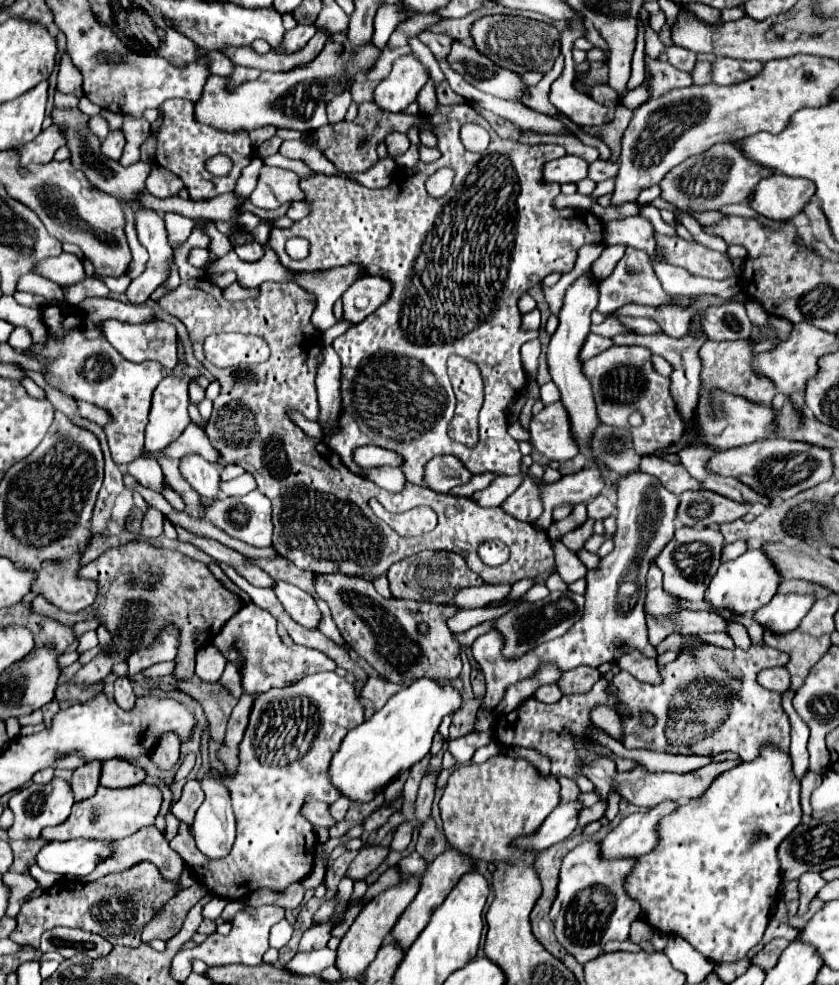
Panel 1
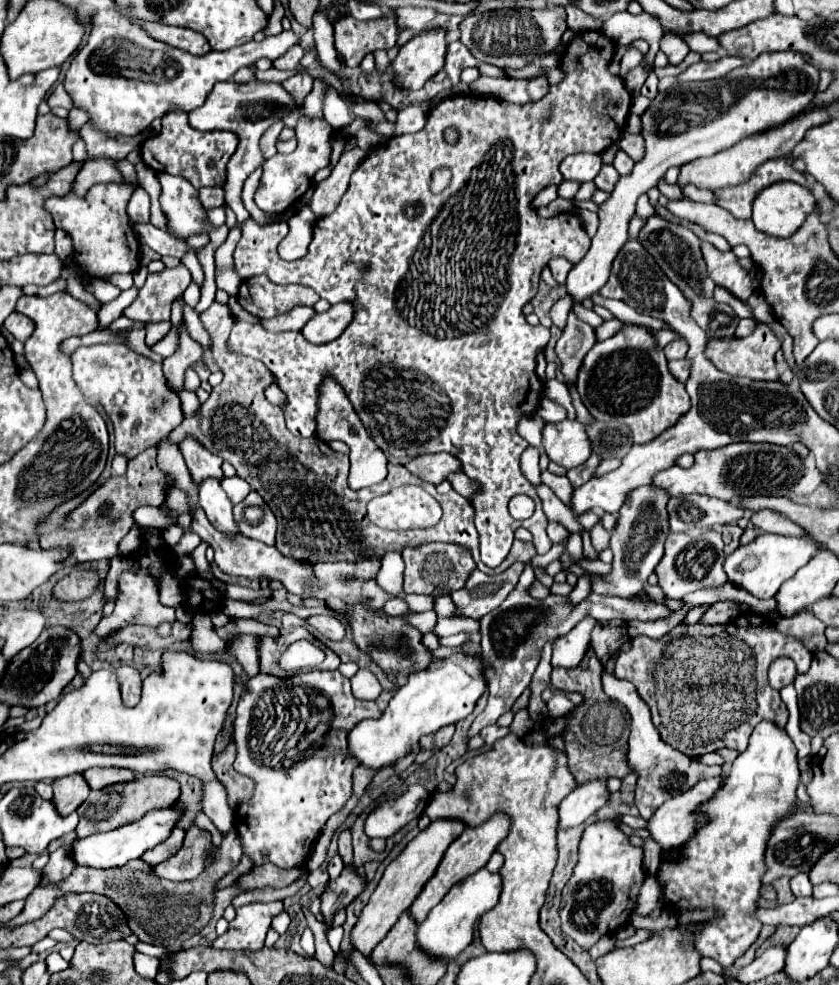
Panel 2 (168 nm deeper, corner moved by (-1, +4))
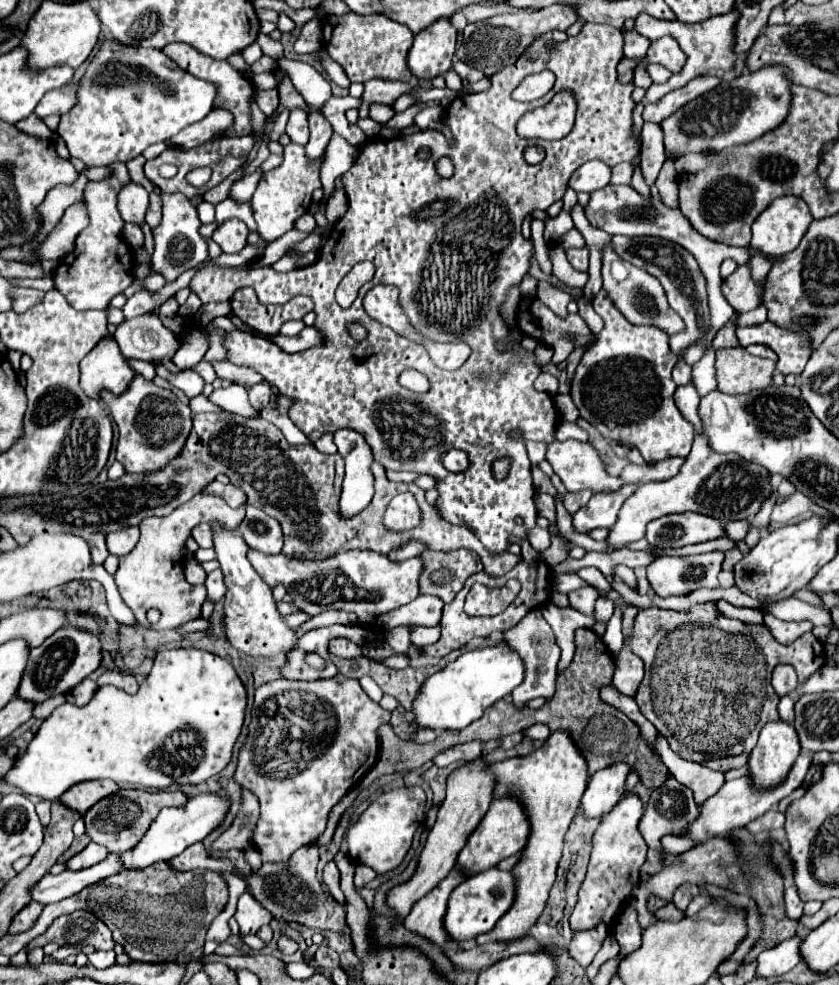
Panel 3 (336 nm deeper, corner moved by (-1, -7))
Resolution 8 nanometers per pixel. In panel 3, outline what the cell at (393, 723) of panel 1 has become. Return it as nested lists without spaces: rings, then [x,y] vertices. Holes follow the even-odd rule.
[[[499,644],[499,646],[485,646],[485,648],[477,648],[471,650],[463,656],[459,656],[455,662],[449,662],[443,670],[435,672],[423,686],[421,692],[417,696],[417,700],[413,702],[413,716],[415,716],[415,724],[417,728],[441,728],[441,730],[461,730],[465,726],[469,726],[471,722],[479,720],[485,712],[485,708],[493,706],[497,700],[509,696],[513,692],[513,688],[517,688],[525,678],[525,664],[521,660],[521,656],[517,654],[515,648],[507,646],[507,644]]]

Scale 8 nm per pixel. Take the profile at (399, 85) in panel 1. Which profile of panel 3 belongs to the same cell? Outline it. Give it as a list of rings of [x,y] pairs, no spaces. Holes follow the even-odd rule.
[[[439,18],[415,36],[407,64],[415,78],[435,78],[451,68],[457,30],[449,18]]]

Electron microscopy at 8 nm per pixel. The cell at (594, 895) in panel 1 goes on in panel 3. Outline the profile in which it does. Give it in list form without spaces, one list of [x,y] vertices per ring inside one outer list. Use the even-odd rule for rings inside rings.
[[[627,792],[611,812],[607,812],[593,834],[593,852],[585,882],[579,892],[579,902],[571,914],[571,930],[585,930],[597,926],[599,920],[613,920],[615,912],[621,914],[623,904],[631,896],[635,884],[639,884],[639,868],[645,862],[645,840],[637,830],[637,824],[643,816],[643,802],[637,794]],[[617,900],[617,902],[615,902]]]

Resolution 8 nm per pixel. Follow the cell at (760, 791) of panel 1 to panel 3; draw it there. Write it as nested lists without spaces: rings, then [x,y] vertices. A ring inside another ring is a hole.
[[[785,720],[767,722],[749,756],[749,776],[753,786],[765,790],[781,784],[799,752],[801,746],[793,724]]]

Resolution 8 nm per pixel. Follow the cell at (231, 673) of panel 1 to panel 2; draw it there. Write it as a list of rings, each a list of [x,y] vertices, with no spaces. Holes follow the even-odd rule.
[[[237,635],[229,641],[229,653],[239,661],[249,677],[259,673],[259,655],[257,655],[257,637],[255,635]]]

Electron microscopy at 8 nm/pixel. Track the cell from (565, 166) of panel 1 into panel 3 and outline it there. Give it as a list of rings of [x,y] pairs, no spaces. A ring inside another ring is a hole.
[[[591,160],[583,164],[569,180],[569,186],[575,192],[595,192],[597,188],[587,188],[587,186],[607,186],[611,180],[611,168],[599,160]]]

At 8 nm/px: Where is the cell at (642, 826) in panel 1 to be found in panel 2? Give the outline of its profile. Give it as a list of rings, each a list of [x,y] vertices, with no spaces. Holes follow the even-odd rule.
[[[721,777],[705,779],[685,793],[665,801],[657,813],[647,819],[645,829],[649,831],[651,839],[657,841],[663,849],[673,849],[685,843],[693,831],[705,823],[705,817],[693,815],[695,807],[699,801],[707,801],[717,791],[717,785],[721,785]]]

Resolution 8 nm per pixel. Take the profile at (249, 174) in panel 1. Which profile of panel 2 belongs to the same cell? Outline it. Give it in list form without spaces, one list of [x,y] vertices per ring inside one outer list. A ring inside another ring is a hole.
[[[204,187],[199,190],[199,200],[205,209],[221,207],[225,203],[225,189],[223,187]]]

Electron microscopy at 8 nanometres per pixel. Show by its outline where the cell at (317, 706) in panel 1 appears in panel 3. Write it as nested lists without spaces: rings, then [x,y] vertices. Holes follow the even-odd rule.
[[[337,674],[329,680],[313,682],[267,682],[255,690],[251,714],[249,738],[239,754],[239,764],[233,778],[259,798],[261,818],[255,828],[255,846],[261,850],[263,862],[281,862],[289,860],[297,848],[307,846],[311,840],[323,834],[331,808],[375,766],[379,756],[377,728],[389,722],[391,712],[375,704],[365,694],[359,680]]]

